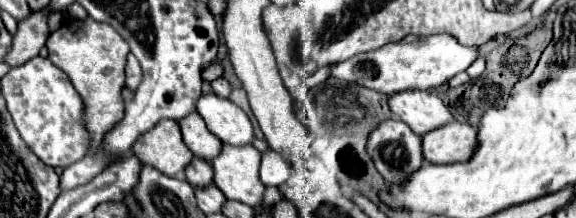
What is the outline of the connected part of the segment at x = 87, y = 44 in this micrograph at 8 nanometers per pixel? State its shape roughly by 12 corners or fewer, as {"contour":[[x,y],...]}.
{"contour":[[87,18],[47,38],[93,134],[89,154],[123,114],[129,44]]}

